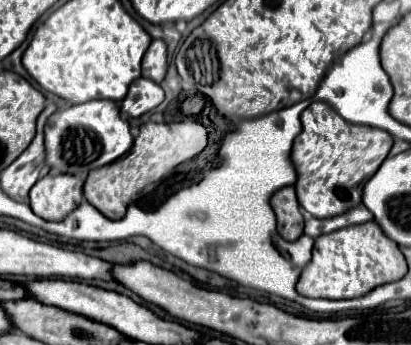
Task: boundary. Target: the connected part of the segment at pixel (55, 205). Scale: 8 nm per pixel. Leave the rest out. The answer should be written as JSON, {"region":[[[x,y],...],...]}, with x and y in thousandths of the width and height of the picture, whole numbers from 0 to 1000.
{"region":[[[109,507],[71,554],[75,606],[109,641],[148,641],[202,577],[202,519],[182,507]]]}

